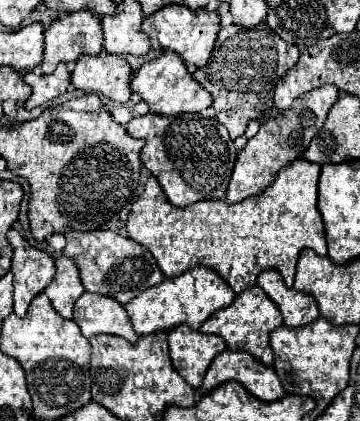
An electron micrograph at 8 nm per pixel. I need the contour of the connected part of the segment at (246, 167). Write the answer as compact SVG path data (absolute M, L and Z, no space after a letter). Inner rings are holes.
M323 85L321 89L313 89L313 91L305 93L305 95L301 95L279 117L267 119L261 125L259 133L255 137L251 137L247 141L247 145L239 151L237 163L235 163L231 181L229 181L229 189L227 189L227 199L225 201L227 203L239 203L239 201L247 199L249 195L261 193L265 187L271 185L273 177L277 175L277 171L283 165L287 165L293 159L303 157L305 149L309 147L309 141L323 127L327 111L337 101L337 97L339 97L339 89L335 85Z

